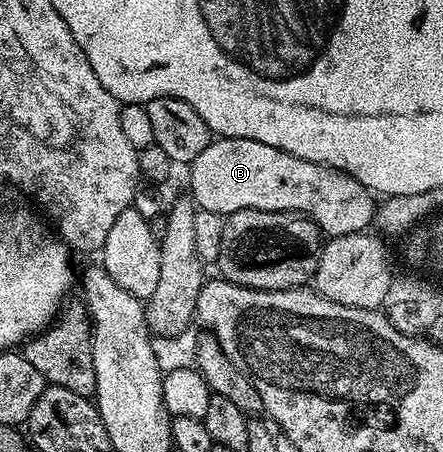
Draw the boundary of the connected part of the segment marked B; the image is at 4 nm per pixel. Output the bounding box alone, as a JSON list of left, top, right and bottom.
[188,136,376,237]

